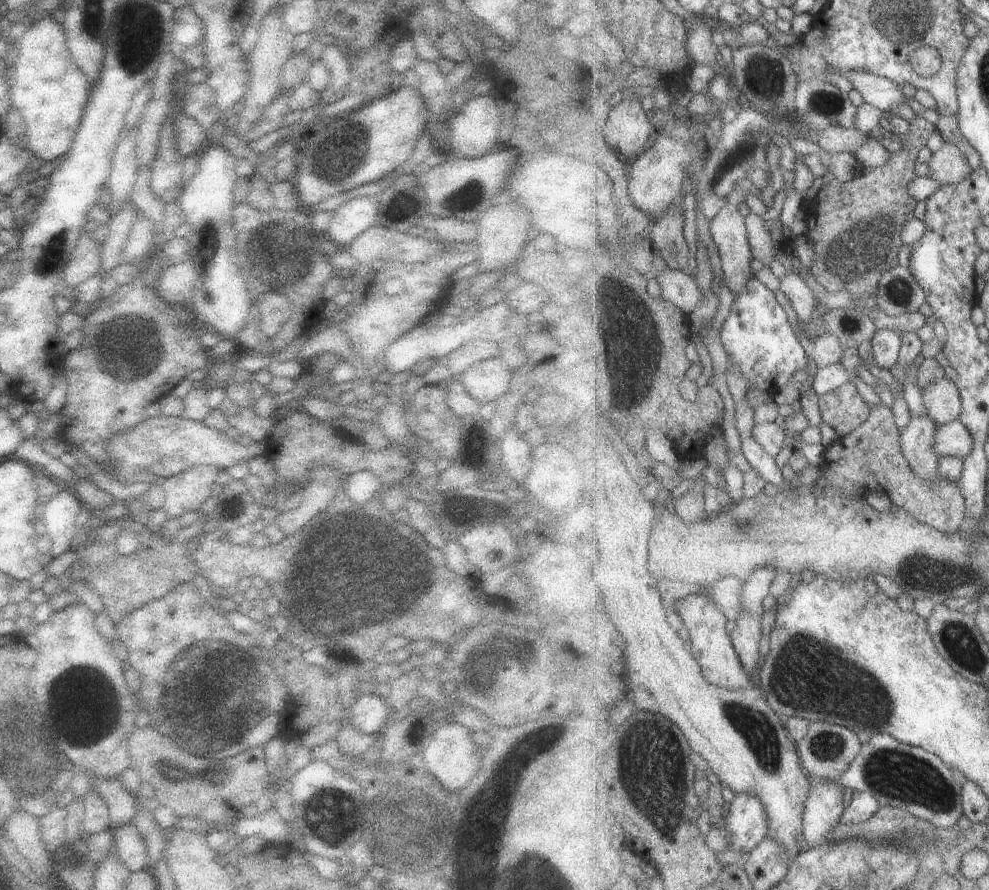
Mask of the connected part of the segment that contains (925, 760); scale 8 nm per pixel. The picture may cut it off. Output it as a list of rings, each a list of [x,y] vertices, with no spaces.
[[[882,733],[863,744],[852,766],[837,780],[844,788],[876,795],[883,806],[892,805],[916,814],[936,826],[956,826],[965,814],[964,781],[940,755],[926,748],[900,742],[891,734]]]

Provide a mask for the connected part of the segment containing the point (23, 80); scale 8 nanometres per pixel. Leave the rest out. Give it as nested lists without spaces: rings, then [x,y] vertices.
[[[46,16],[28,25],[20,38],[10,71],[16,76],[16,84],[12,86],[12,104],[24,118],[27,146],[42,160],[64,158],[64,154],[72,148],[84,118],[91,84],[68,48],[63,24],[52,16]]]

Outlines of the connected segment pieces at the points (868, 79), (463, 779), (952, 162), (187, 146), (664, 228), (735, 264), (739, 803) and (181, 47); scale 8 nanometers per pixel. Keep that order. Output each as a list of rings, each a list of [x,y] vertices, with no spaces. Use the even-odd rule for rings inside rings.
[[[852,70],[849,78],[854,88],[862,92],[865,102],[876,108],[897,112],[900,105],[916,104],[914,100],[910,101],[904,96],[902,85],[889,78],[876,76],[864,70]]]
[[[446,724],[444,728],[440,728],[434,738],[432,744],[428,748],[422,750],[424,752],[424,762],[428,766],[428,770],[442,782],[442,786],[446,786],[448,790],[456,790],[460,792],[466,784],[470,784],[470,780],[478,774],[478,770],[482,768],[482,754],[474,748],[474,742],[470,738],[470,730],[464,728],[462,724]]]
[[[948,141],[932,154],[929,165],[932,171],[930,176],[943,185],[962,182],[973,173],[970,160],[962,153],[960,146]]]
[[[183,111],[172,124],[178,132],[178,150],[185,156],[197,154],[207,143],[207,132],[198,124],[195,118],[189,117]]]
[[[676,202],[676,206],[666,210],[652,225],[647,236],[649,247],[662,254],[673,270],[685,270],[690,256],[688,242],[684,237],[686,218],[682,207],[680,202]]]
[[[733,199],[720,210],[710,224],[712,236],[717,244],[722,261],[725,282],[735,298],[738,298],[740,292],[746,290],[748,282],[757,278],[757,273],[752,270],[752,260],[756,259],[756,256],[755,250],[752,248],[752,242],[750,242],[747,216],[741,211],[741,205]]]
[[[736,794],[731,803],[730,812],[727,817],[727,830],[730,835],[730,848],[736,852],[742,852],[746,858],[756,850],[770,833],[771,822],[768,820],[768,809],[764,801],[755,794]]]
[[[190,5],[175,8],[171,32],[171,51],[176,60],[188,62],[189,68],[204,67],[204,22]]]

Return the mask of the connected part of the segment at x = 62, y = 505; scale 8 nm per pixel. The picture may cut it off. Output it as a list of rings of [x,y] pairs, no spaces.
[[[62,489],[46,506],[44,524],[52,538],[52,556],[60,556],[70,548],[70,542],[76,536],[76,519],[82,510],[82,504],[71,489]]]

